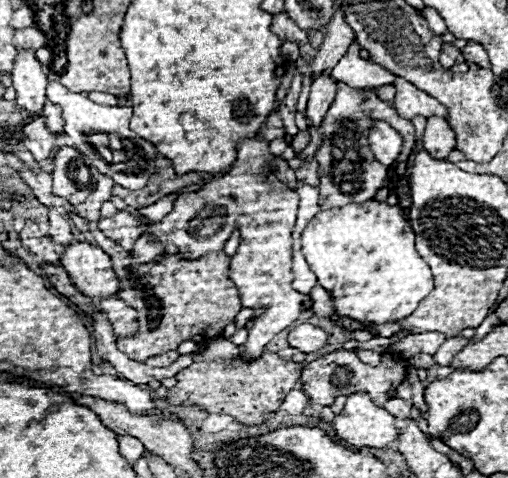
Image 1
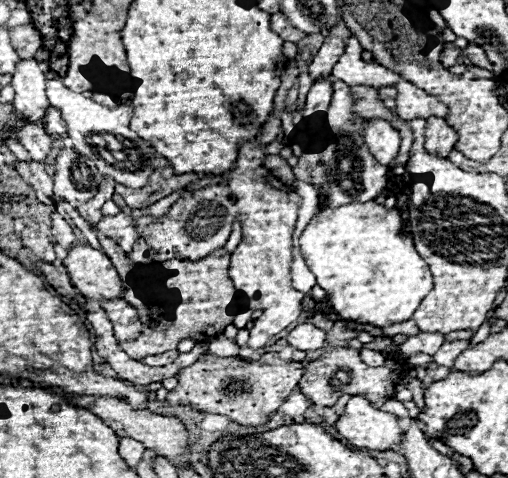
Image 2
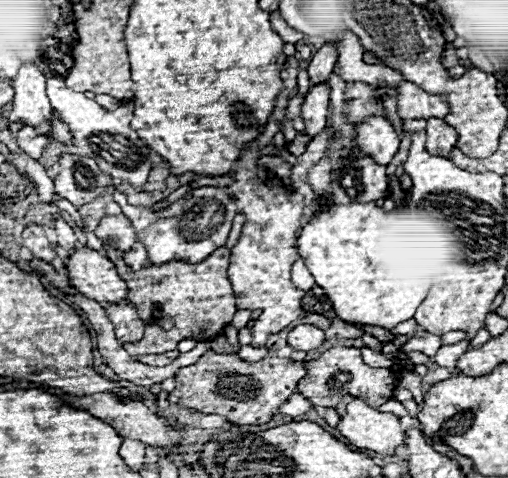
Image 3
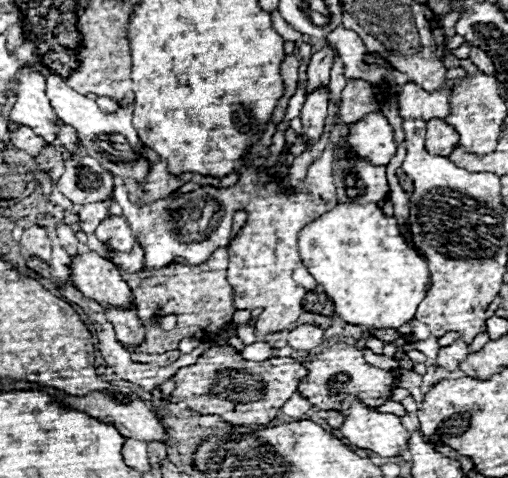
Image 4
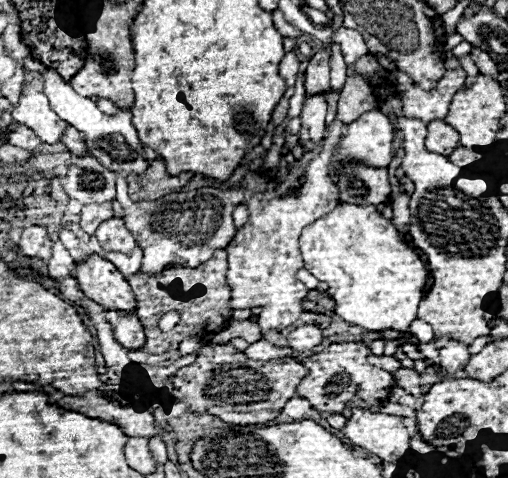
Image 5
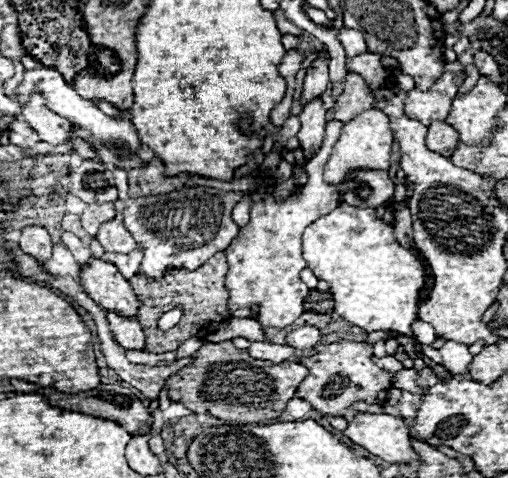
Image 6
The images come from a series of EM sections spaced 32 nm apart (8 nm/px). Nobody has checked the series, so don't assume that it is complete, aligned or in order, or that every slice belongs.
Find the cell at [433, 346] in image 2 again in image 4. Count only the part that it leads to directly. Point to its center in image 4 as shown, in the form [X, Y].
[429, 348]

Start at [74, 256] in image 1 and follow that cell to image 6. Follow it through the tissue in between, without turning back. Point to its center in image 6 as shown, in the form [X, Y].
[106, 286]

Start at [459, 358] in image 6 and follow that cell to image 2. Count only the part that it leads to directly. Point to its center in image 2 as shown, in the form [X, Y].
[449, 352]

